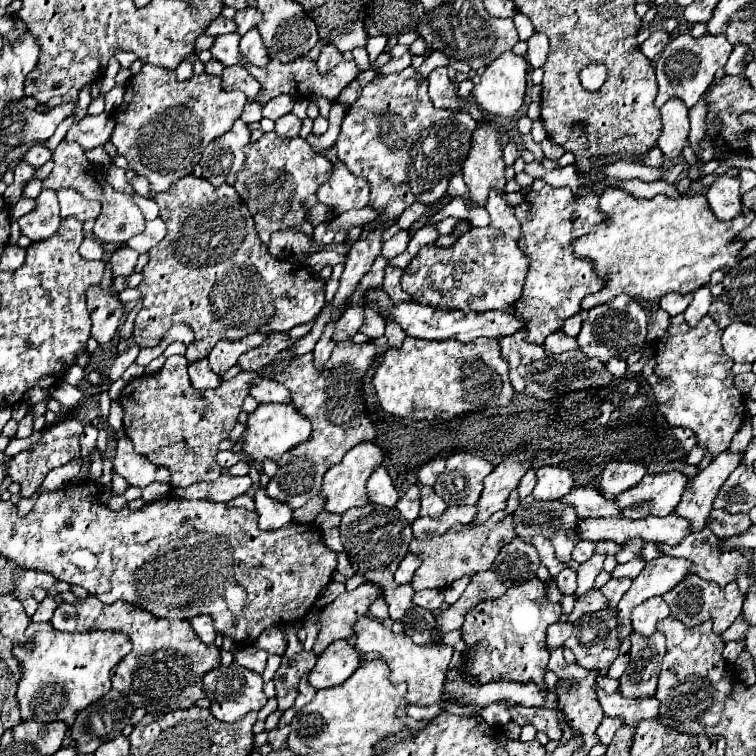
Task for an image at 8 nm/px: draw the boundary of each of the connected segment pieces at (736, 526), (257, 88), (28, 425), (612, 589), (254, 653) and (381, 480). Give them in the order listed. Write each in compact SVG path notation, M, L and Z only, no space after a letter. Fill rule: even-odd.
M712 509L706 521L706 527L720 539L730 539L734 535L740 535L748 531L750 525L752 521L748 515L730 515L728 511L722 511L722 509Z
M232 65L232 67L224 67L222 73L222 87L224 91L234 91L240 89L246 99L252 103L258 99L258 95L262 93L262 85L246 71L246 67L242 65Z
M28 413L20 423L18 423L18 431L16 431L16 439L26 439L32 435L32 415Z
M610 579L606 585L602 585L600 591L604 593L604 597L608 599L612 609L616 609L618 601L622 599L622 595L630 587L630 583L632 583L632 579Z
M246 645L246 647L240 647L236 653L234 653L234 661L238 665L244 665L246 669L252 669L256 673L262 673L264 667L266 667L266 657L268 653L258 649L258 647L252 647L252 645Z
M376 467L374 473L368 479L368 497L376 505L384 507L396 507L398 493L394 489L394 483L384 467Z

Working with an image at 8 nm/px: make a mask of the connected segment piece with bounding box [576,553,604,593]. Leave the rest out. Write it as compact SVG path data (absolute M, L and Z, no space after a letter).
M594 555L590 557L586 563L582 563L578 567L578 589L576 593L586 593L594 587L594 579L598 577L598 573L602 571L602 563L604 563L604 555Z

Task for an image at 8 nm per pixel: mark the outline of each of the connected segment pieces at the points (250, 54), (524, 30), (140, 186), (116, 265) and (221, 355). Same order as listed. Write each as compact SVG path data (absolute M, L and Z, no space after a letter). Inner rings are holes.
M250 29L242 41L240 41L240 55L246 59L246 63L256 65L256 67L266 67L268 65L268 51L262 43L262 37L256 29Z
M518 13L514 19L514 25L516 25L516 31L518 31L518 35L520 35L520 39L522 41L526 41L532 33L534 33L534 27L532 27L532 23L530 23L530 19L526 17L526 15L522 15L522 13Z
M126 169L126 179L128 179L128 183L130 183L140 195L148 197L148 180L146 178L136 175L132 169Z
M120 247L112 253L110 257L110 265L112 265L112 273L114 275L130 275L134 271L134 265L136 265L136 259L138 259L138 251L130 249L130 247Z
M254 333L254 335L246 335L246 339L238 339L238 341L218 341L216 347L210 351L208 355L208 363L210 369L218 375L224 375L242 353L246 353L252 347L258 347L262 341L266 339L266 335L262 333Z

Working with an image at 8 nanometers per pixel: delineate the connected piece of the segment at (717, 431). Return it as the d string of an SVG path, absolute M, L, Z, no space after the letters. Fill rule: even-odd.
M684 315L670 319L668 331L656 343L656 367L654 373L668 379L668 385L656 385L654 395L660 411L672 427L688 427L696 435L696 443L706 447L706 453L714 459L730 447L732 437L738 433L744 417L744 397L732 385L734 361L724 353L720 345L722 329L712 317L704 317L696 327L684 321Z

